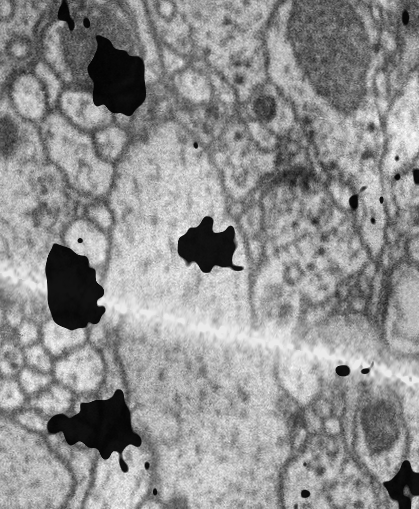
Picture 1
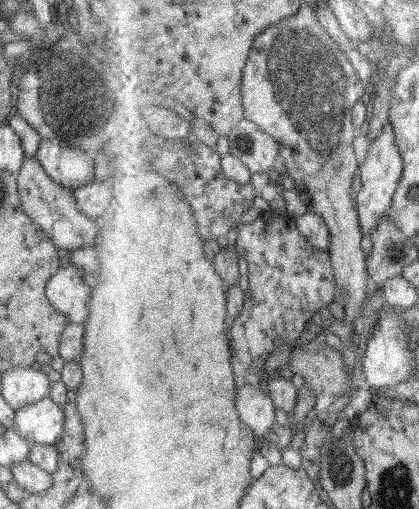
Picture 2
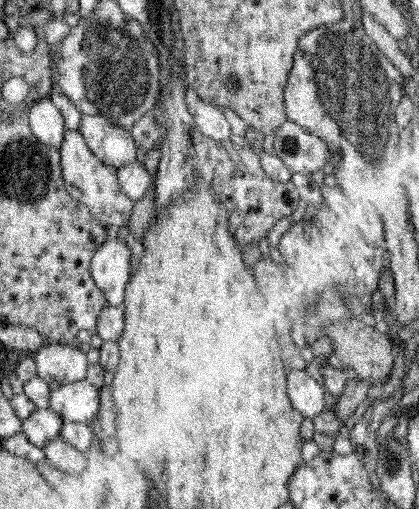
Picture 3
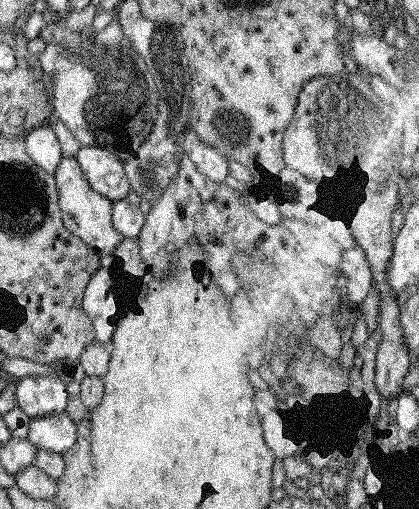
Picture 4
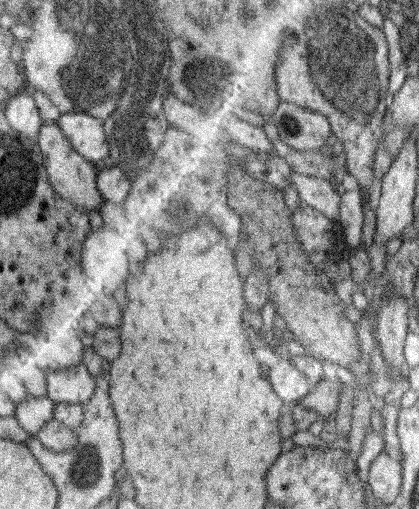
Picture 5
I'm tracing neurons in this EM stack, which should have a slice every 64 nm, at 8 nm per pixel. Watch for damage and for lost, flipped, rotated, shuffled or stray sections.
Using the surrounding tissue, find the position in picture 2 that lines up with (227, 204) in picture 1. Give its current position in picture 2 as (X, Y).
(205, 241)

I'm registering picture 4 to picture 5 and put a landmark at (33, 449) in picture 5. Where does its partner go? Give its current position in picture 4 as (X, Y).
(7, 492)

